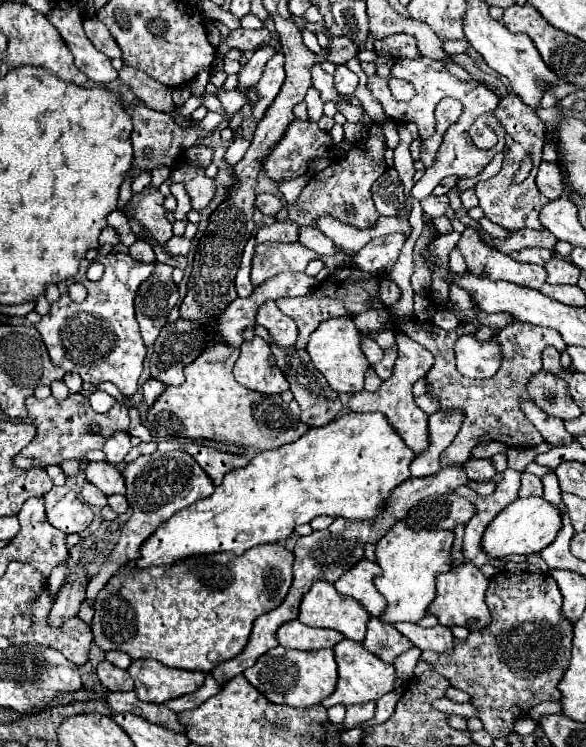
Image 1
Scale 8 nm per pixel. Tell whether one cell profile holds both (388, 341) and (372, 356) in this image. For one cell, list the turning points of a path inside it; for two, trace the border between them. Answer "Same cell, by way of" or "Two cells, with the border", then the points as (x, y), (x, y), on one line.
Two cells, with the border (369, 335), (369, 337), (373, 338), (376, 341), (376, 344), (378, 344), (378, 346), (380, 346), (380, 348), (383, 349)

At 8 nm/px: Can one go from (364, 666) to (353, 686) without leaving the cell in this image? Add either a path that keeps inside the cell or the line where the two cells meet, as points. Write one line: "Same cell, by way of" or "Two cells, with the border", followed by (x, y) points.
Same cell, by way of (358, 674)

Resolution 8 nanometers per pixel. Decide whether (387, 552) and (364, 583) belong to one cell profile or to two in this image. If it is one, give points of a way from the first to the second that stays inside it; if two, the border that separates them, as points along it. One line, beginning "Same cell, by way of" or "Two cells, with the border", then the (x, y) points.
Two cells, with the border (377, 562), (382, 567), (383, 574), (375, 579), (375, 585), (377, 591), (380, 592), (387, 602), (385, 612), (379, 617)

